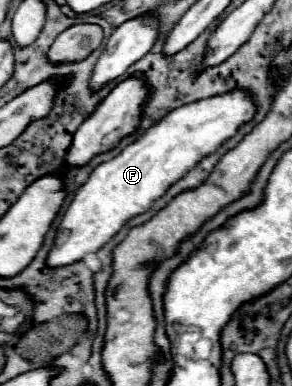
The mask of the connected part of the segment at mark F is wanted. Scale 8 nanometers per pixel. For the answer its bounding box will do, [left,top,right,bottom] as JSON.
[47,90,255,266]

